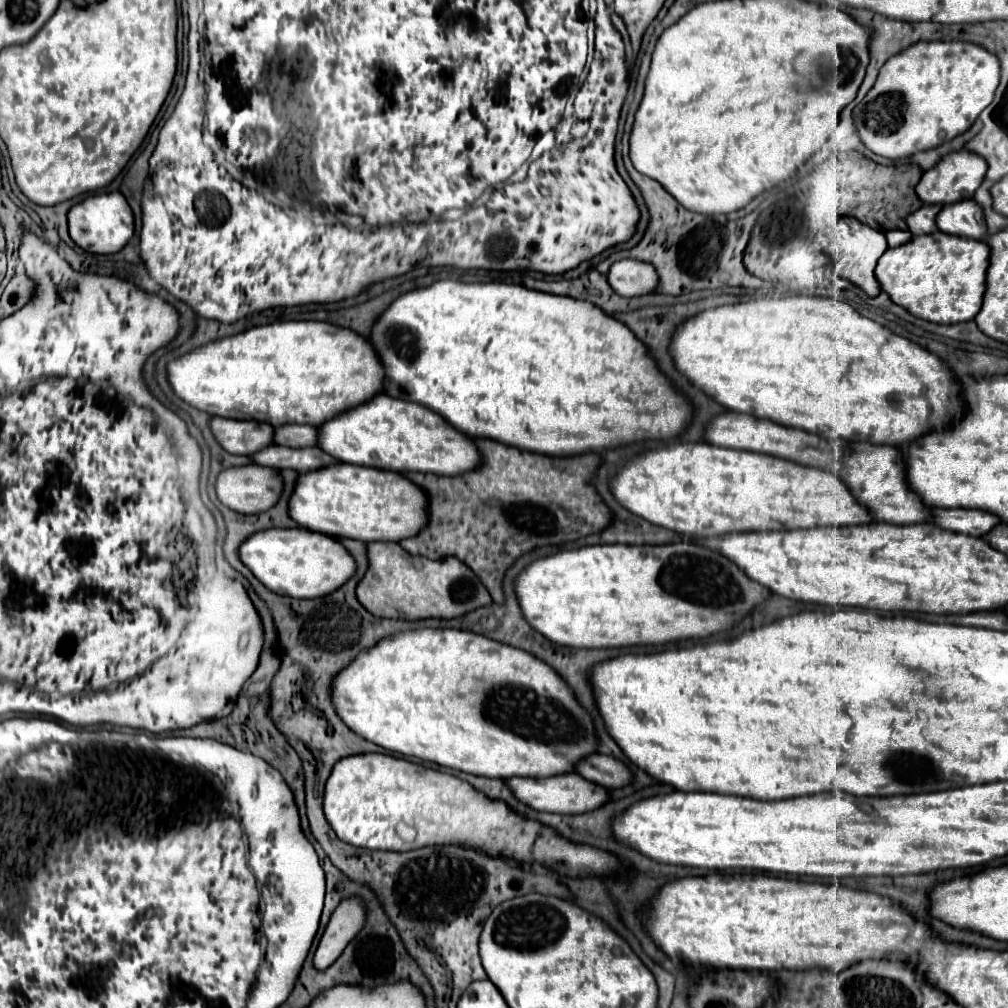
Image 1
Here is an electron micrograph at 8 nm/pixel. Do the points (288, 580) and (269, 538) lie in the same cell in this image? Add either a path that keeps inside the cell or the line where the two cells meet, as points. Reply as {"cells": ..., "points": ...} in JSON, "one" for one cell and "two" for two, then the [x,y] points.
{"cells":"one","points":[[285,570]]}

